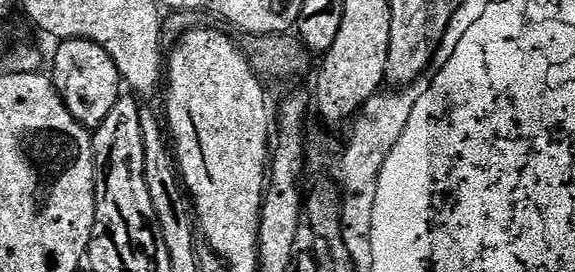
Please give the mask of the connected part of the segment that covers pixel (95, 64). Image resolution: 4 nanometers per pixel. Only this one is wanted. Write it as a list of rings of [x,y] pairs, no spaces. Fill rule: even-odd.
[[[64,39],[57,44],[57,57],[50,64],[50,76],[64,100],[64,106],[85,129],[94,131],[110,115],[110,107],[122,95],[122,78],[114,59],[101,45],[83,39]]]

